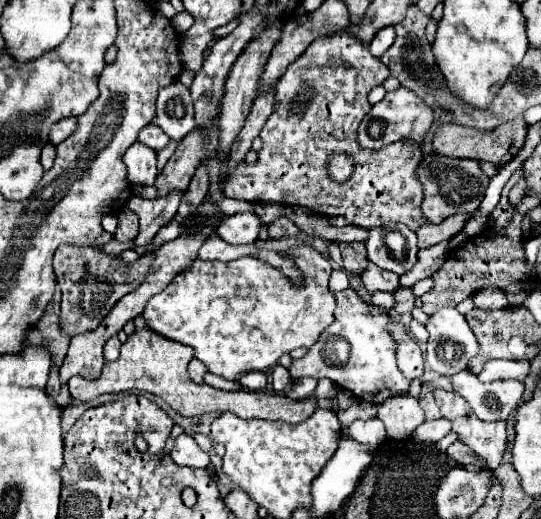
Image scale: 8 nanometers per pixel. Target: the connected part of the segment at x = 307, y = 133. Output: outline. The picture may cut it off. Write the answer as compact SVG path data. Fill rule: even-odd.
M340 30L316 38L304 50L304 54L298 56L286 68L286 72L276 84L274 112L266 120L266 126L260 134L264 146L258 152L258 162L254 166L248 166L245 162L239 164L222 186L224 196L246 202L278 202L284 206L302 206L322 216L344 216L348 218L348 224L360 228L380 226L386 224L388 220L408 224L408 228L412 230L420 228L426 222L424 214L420 212L422 184L416 178L416 166L422 160L422 150L408 140L399 140L382 150L366 150L360 148L358 142L360 118L364 118L370 112L366 96L374 86L382 84L388 76L390 76L388 66L382 64L376 56L372 56L368 44L364 44L350 32ZM334 152L344 152L354 160L352 178L346 182L334 182L328 174L328 162Z

